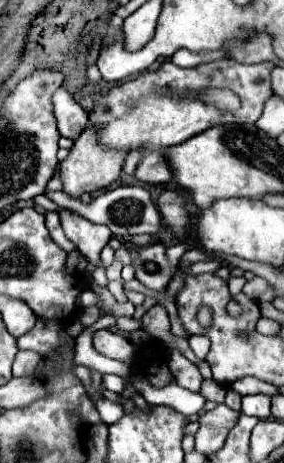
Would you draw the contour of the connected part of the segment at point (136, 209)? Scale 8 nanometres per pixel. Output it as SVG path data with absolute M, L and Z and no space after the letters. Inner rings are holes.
M116 186L108 192L104 192L102 196L94 198L88 206L84 206L78 198L66 196L64 192L46 192L46 196L52 198L56 204L78 212L80 216L88 218L94 224L106 224L112 230L112 234L118 238L134 236L134 234L156 234L162 228L162 218L158 214L158 210L154 208L148 190L142 186Z

